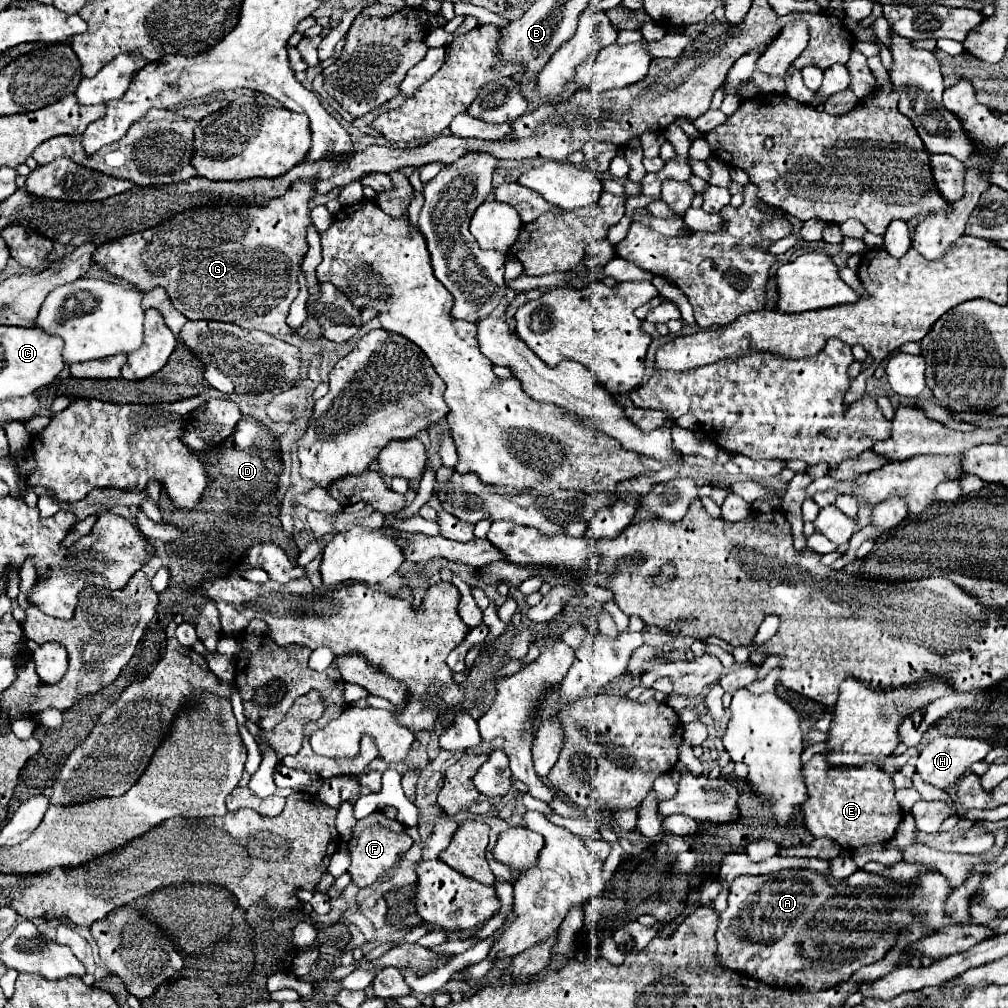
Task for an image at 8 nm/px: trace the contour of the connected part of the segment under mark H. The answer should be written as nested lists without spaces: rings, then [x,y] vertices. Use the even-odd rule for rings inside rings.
[[[937,737],[929,741],[921,751],[917,759],[917,773],[925,783],[943,791],[951,791],[959,781],[959,777],[965,775],[965,769],[969,769],[971,763],[985,759],[985,755],[993,749],[995,743],[997,739],[985,741],[985,739],[965,739],[965,737]]]

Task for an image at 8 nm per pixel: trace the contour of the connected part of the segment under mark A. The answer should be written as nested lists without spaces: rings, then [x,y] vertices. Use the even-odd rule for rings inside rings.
[[[787,869],[771,875],[739,875],[731,885],[727,909],[719,913],[717,961],[719,967],[725,967],[733,973],[741,973],[749,979],[757,979],[765,985],[787,985],[805,991],[829,989],[847,981],[863,965],[881,961],[887,951],[895,945],[897,929],[903,923],[921,919],[935,931],[951,925],[951,919],[943,915],[943,905],[949,893],[951,887],[947,885],[947,879],[939,873],[923,875],[919,885],[913,887],[897,887],[885,883],[885,887],[875,889],[833,885],[823,875],[817,875],[807,869]]]

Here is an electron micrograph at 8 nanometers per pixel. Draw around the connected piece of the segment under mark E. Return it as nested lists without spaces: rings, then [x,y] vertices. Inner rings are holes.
[[[813,755],[809,763],[803,765],[803,777],[807,783],[809,799],[803,803],[805,813],[805,825],[811,831],[813,837],[827,837],[839,843],[843,849],[859,849],[863,845],[875,845],[875,843],[887,843],[901,819],[903,809],[899,807],[895,799],[895,785],[887,771],[875,767],[875,765],[863,765],[863,767],[829,767],[825,755]]]

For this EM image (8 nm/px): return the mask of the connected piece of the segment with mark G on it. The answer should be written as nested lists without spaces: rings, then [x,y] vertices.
[[[297,181],[291,185],[291,189],[287,189],[287,193],[279,199],[273,199],[267,207],[201,207],[201,209],[189,209],[189,211],[183,211],[183,213],[177,213],[175,217],[163,221],[161,225],[153,227],[153,229],[147,229],[147,231],[139,231],[139,233],[131,233],[127,237],[121,237],[117,241],[109,241],[109,243],[103,243],[95,249],[93,253],[93,263],[99,265],[99,269],[105,269],[107,273],[119,277],[119,279],[125,279],[127,283],[135,285],[141,293],[147,293],[149,289],[155,289],[155,287],[165,287],[165,291],[169,293],[171,297],[171,291],[257,291],[257,311],[253,311],[253,329],[257,331],[265,331],[269,335],[291,335],[293,329],[287,325],[287,315],[289,315],[289,307],[293,303],[293,299],[299,295],[299,281],[297,281],[297,275],[299,275],[299,267],[301,267],[301,261],[309,249],[307,245],[307,239],[305,239],[305,233],[307,233],[307,223],[309,223],[309,199],[313,197],[313,183],[311,181]]]

